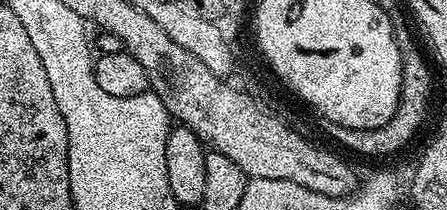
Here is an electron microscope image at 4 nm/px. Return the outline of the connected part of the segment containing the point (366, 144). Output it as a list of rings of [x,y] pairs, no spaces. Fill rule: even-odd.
[[[396,35],[396,44],[398,53],[402,61],[402,89],[400,90],[400,100],[398,109],[394,117],[384,127],[378,129],[346,129],[339,127],[336,123],[328,123],[328,135],[336,143],[341,143],[348,151],[353,151],[356,155],[369,155],[370,158],[376,159],[379,155],[396,155],[416,134],[420,131],[420,126],[424,123],[424,118],[428,115],[430,104],[424,100],[424,70],[430,66],[429,60],[426,59],[425,52],[421,44],[410,43],[402,35]],[[412,51],[419,51],[412,53]]]

